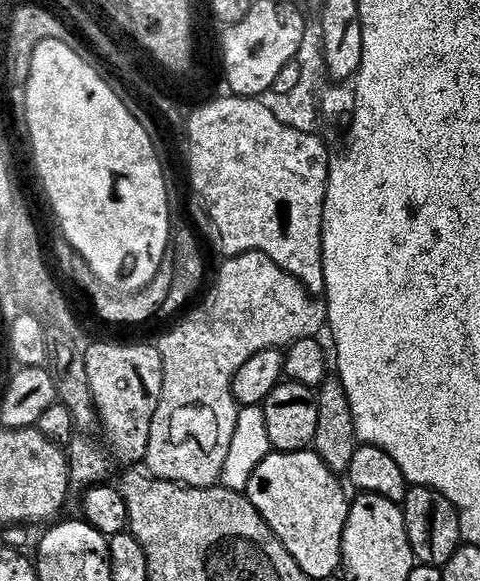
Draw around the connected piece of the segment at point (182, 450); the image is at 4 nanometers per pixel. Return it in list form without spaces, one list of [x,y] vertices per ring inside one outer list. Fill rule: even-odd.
[[[247,252],[224,260],[209,299],[190,318],[182,317],[182,322],[156,343],[163,360],[163,396],[155,420],[151,420],[151,440],[147,444],[143,466],[152,477],[162,478],[164,482],[180,482],[182,486],[218,485],[237,424],[239,407],[233,397],[233,381],[239,368],[243,368],[255,352],[288,348],[304,338],[317,338],[320,330],[324,331],[327,326],[326,303],[310,294],[298,278],[279,268],[271,256]],[[200,426],[205,430],[213,426],[217,434],[197,434]]]

